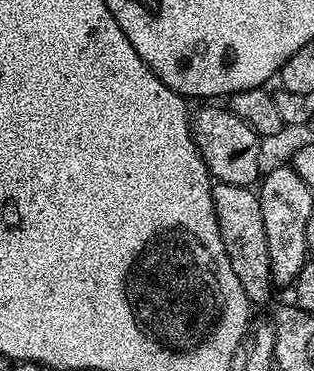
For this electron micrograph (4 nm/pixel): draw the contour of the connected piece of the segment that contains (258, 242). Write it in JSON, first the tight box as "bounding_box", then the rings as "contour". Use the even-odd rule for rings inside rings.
{"bounding_box":[213,182,273,305],"contour":[[[217,182],[213,185],[213,201],[219,230],[223,234],[223,246],[227,250],[227,258],[231,258],[231,270],[235,270],[239,286],[243,286],[250,305],[267,303],[273,296],[273,275],[267,254],[267,233],[263,230],[263,210],[259,210],[257,192],[244,184]]]}

